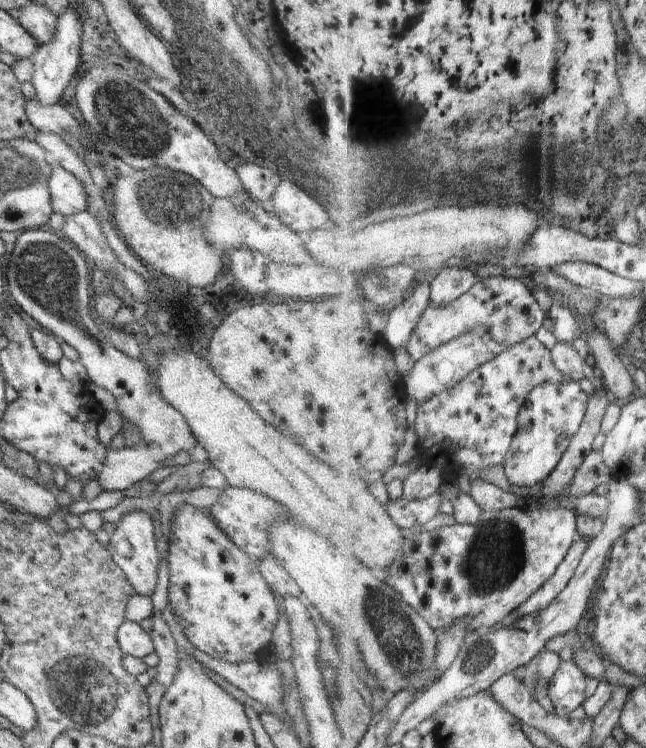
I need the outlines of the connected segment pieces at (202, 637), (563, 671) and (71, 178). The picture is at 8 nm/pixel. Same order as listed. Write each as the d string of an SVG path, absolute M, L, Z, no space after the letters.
M186 502L173 516L166 554L169 570L167 599L184 636L198 650L227 663L262 660L262 655L272 644L272 630L278 622L280 606L276 605L272 590L259 571L256 560L238 548L233 540L221 531L209 508L207 505L198 506Z
M564 661L556 678L549 686L549 695L557 714L568 716L586 704L592 691L592 682L585 670L574 661Z
M53 163L48 179L51 203L54 212L65 217L87 210L87 194L81 180Z

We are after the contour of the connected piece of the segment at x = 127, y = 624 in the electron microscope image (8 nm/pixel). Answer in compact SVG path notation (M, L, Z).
M124 621L116 633L116 638L124 655L139 659L155 651L151 636L132 621Z

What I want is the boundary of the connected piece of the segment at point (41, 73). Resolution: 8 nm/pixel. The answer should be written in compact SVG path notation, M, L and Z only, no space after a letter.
M68 6L56 18L56 30L53 39L40 46L32 56L29 56L33 64L31 83L36 90L36 96L32 100L43 105L57 104L66 86L75 80L74 78L77 78L79 65L83 31L80 15Z

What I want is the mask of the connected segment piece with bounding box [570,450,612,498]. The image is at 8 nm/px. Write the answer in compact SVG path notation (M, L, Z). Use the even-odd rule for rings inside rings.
M602 450L592 451L576 473L570 494L582 498L596 492L596 488L611 477L611 472Z

